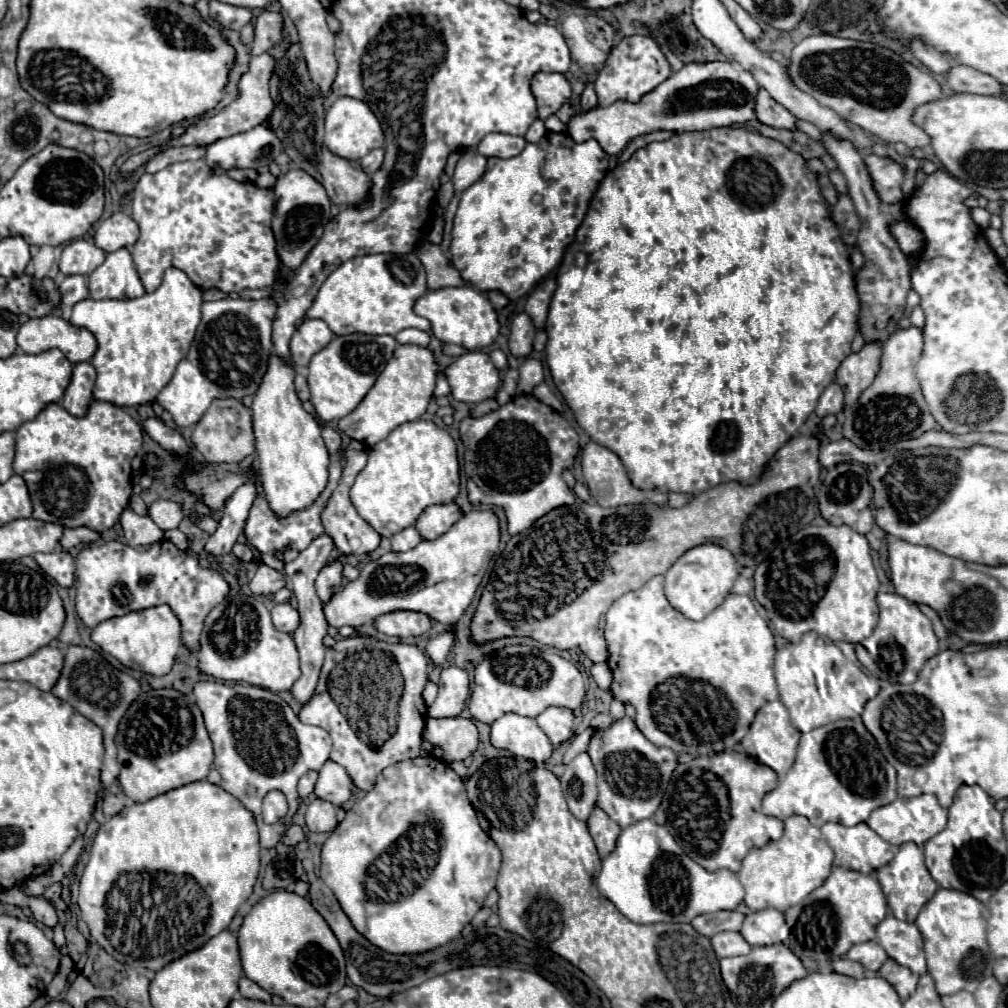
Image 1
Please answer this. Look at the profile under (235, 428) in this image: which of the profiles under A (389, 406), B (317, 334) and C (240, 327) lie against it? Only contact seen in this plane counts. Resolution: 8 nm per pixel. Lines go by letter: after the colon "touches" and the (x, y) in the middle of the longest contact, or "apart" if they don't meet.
A: apart
B: apart
C: touches (211, 402)

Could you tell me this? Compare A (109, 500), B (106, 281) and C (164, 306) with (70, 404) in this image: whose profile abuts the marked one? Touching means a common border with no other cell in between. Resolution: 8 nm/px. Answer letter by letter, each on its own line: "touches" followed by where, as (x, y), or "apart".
A: touches (73, 414)
B: apart
C: touches (95, 379)

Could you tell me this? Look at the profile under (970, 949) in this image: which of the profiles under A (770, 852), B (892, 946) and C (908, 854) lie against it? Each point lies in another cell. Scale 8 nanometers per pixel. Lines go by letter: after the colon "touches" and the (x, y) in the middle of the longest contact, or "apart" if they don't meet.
A: apart
B: touches (923, 945)
C: touches (925, 904)

